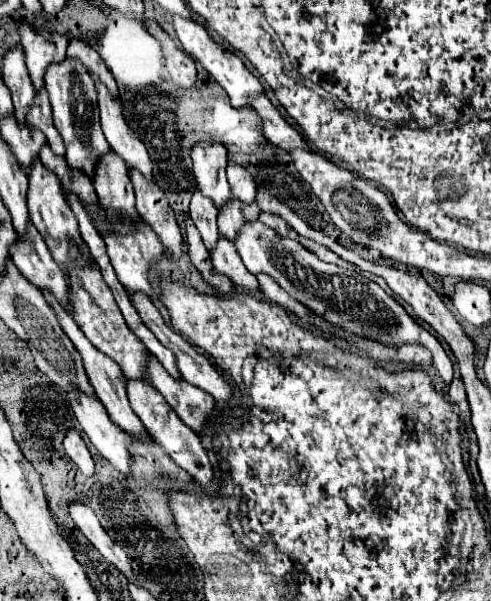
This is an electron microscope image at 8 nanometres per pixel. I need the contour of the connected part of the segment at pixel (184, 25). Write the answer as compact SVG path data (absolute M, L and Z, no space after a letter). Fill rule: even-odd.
M174 16L174 30L176 30L176 36L178 36L184 52L188 56L192 56L196 62L200 62L202 68L226 90L226 94L230 96L232 106L236 106L236 108L250 106L254 98L264 94L264 88L262 88L260 80L244 66L244 62L236 54L232 54L232 52L224 50L222 46L218 46L200 24L196 24L194 20L188 20L188 18Z

